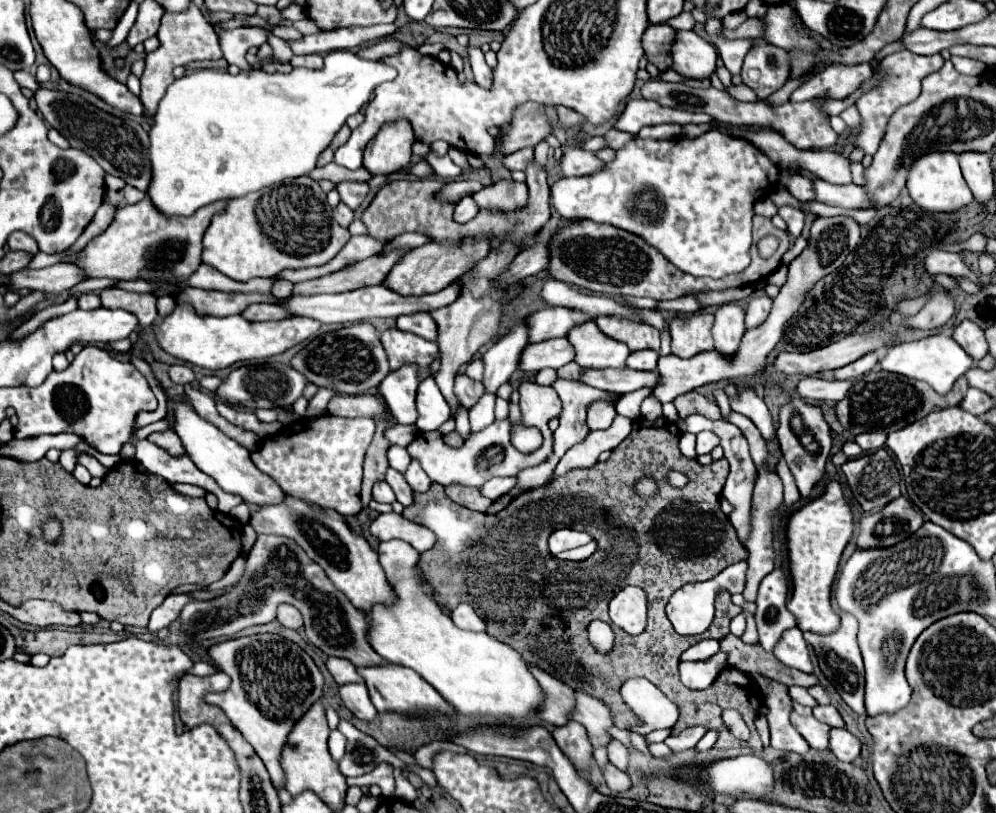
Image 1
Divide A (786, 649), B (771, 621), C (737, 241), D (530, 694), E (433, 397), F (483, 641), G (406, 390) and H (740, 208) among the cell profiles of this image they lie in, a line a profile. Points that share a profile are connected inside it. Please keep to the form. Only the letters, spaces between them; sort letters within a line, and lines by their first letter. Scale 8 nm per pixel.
A
B
C H
D F
E
G

